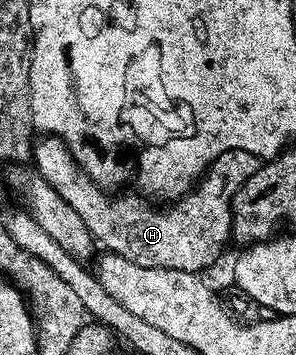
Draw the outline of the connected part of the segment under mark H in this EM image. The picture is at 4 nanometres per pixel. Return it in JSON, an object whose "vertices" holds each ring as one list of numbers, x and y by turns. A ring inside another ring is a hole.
{"vertices":[[44,136,41,139,41,142,39,139,34,146,34,169,43,176,46,184,50,184,50,188,54,188,54,192,58,192,58,196,62,196,62,200,66,200,66,204,70,204,70,208,74,208,74,212,78,212,78,216,82,216,82,224,90,228,93,239,99,245,101,242,105,251,122,256,142,268,174,268,178,272,191,274,205,272,204,270,210,269,219,260,220,253,224,250,224,241,226,243,229,241,232,231,234,196,238,188,242,188,242,184,246,184,246,180,250,180,250,176,254,176,254,172,258,172,262,164,261,159,254,157,250,152,238,150,222,152,208,165,207,170,200,175,196,185,187,194,175,199,171,205,164,204,161,205,164,206,161,210,155,210,154,207,147,206,144,203,147,201,136,192,120,192,117,193,120,194,117,198,111,198,108,195,111,193,105,187,93,182,92,177,80,169,62,139,51,136]]}

